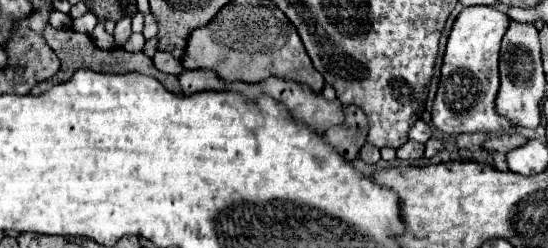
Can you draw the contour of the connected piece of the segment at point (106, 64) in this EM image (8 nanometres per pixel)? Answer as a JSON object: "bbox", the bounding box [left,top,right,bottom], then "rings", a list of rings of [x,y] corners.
{"bbox":[30,26,182,96],"rings":[[[46,26],[44,38],[46,38],[48,46],[58,54],[62,66],[60,66],[60,70],[58,70],[52,78],[36,84],[36,86],[30,90],[34,96],[50,90],[50,88],[56,86],[56,84],[62,84],[62,82],[70,80],[70,76],[72,76],[76,70],[80,70],[80,68],[94,70],[94,72],[108,72],[108,74],[140,72],[140,74],[146,74],[146,76],[152,76],[152,78],[156,78],[156,80],[160,80],[160,82],[162,82],[170,92],[174,92],[174,94],[180,94],[180,92],[182,92],[182,88],[178,86],[178,76],[160,72],[144,52],[132,54],[132,52],[126,52],[126,50],[122,50],[122,48],[116,48],[116,50],[100,50],[100,48],[92,42],[92,38],[90,38],[88,34],[80,34],[80,32],[74,32],[74,30],[56,30],[56,28],[52,28],[52,26]]]}

